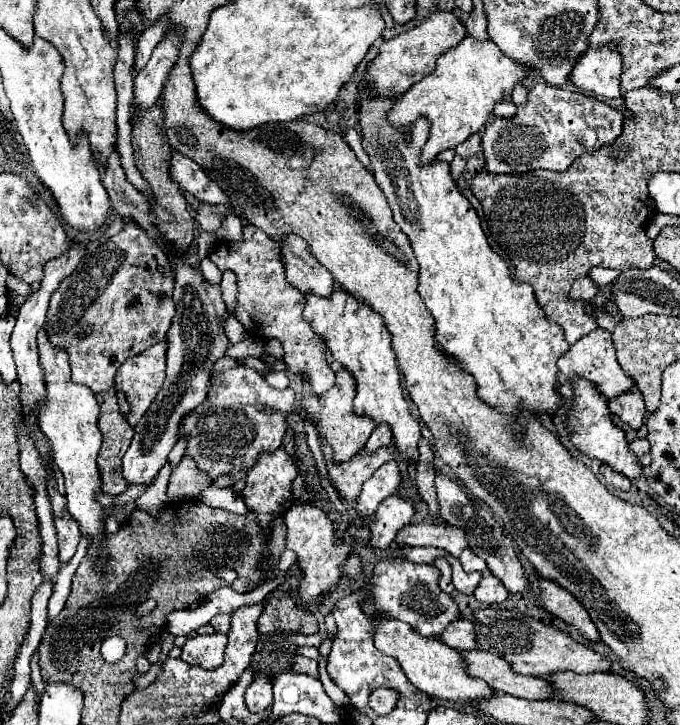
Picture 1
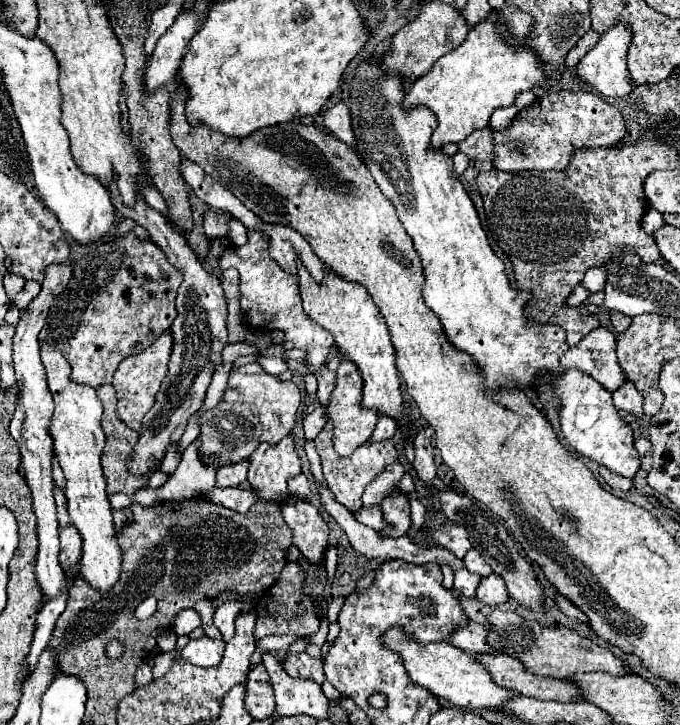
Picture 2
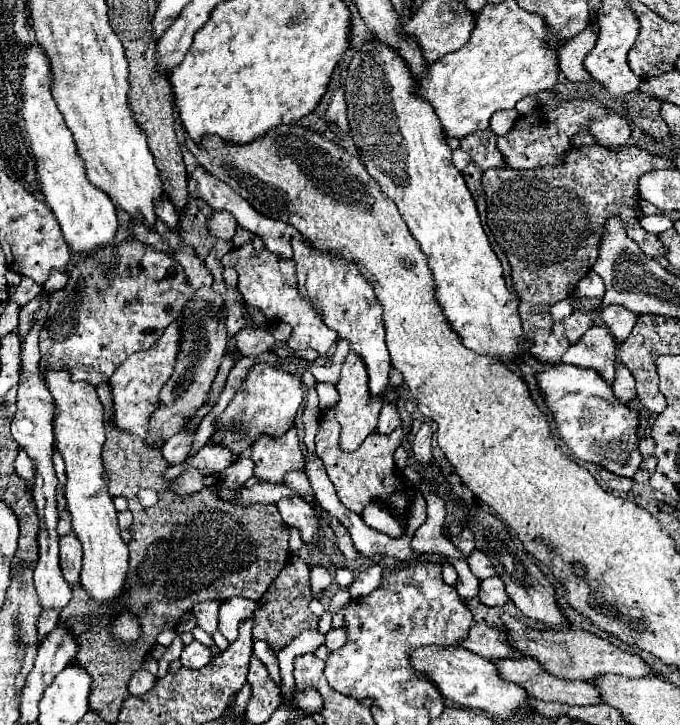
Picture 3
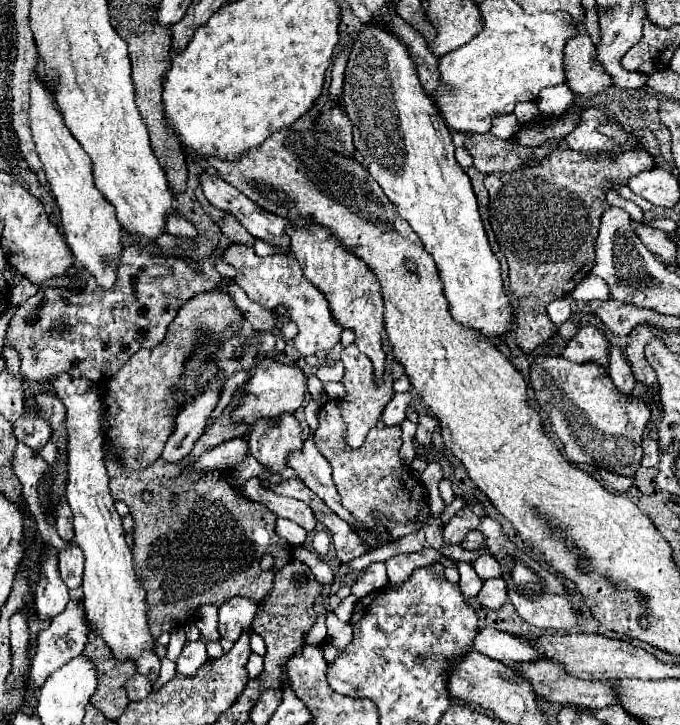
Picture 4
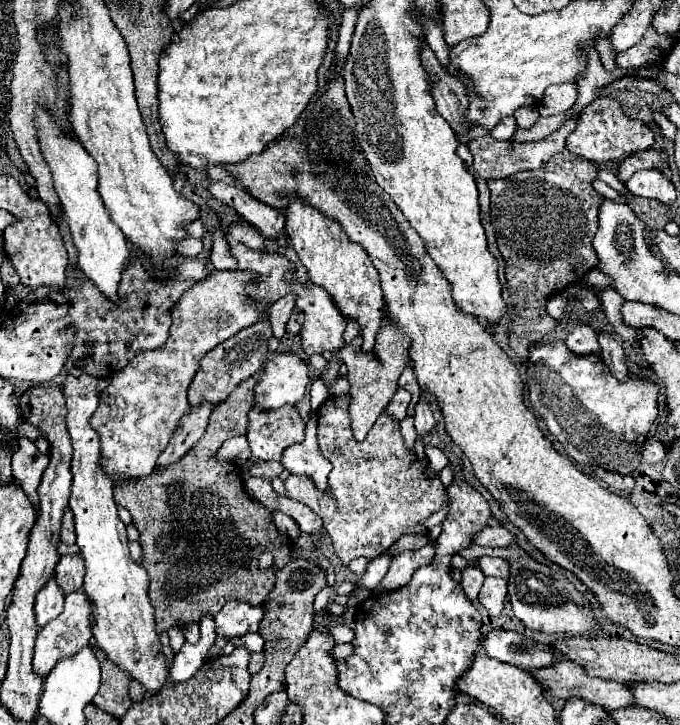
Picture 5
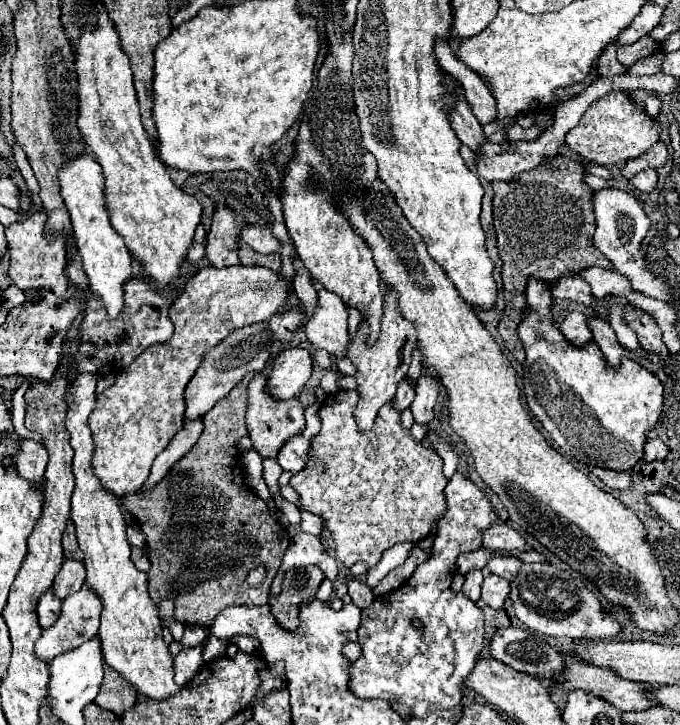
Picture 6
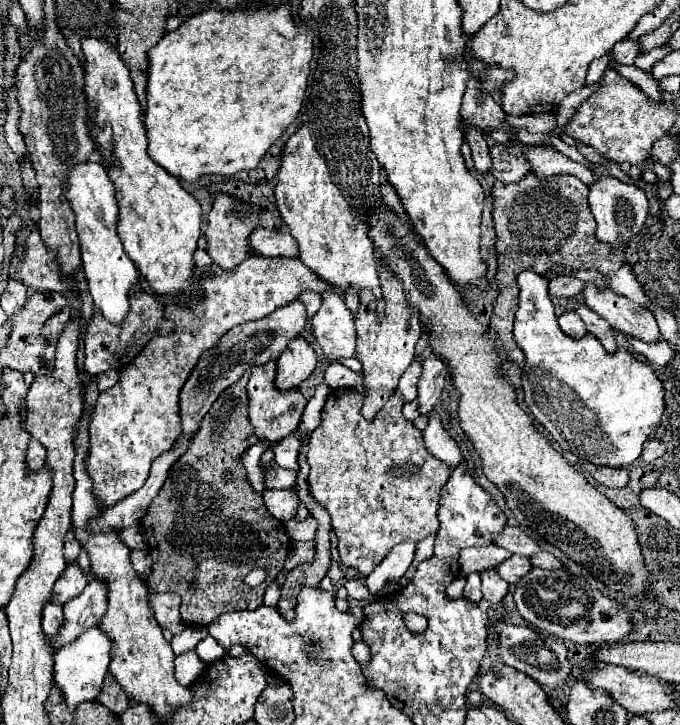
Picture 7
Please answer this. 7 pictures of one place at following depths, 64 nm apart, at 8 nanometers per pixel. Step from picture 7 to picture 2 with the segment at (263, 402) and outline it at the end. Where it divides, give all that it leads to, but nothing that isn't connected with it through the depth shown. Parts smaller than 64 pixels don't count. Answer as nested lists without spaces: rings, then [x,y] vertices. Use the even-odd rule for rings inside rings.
[[[286,436],[278,444],[262,442],[250,456],[248,480],[260,500],[282,502],[288,498],[286,480],[300,474],[302,460],[294,446],[294,436]]]

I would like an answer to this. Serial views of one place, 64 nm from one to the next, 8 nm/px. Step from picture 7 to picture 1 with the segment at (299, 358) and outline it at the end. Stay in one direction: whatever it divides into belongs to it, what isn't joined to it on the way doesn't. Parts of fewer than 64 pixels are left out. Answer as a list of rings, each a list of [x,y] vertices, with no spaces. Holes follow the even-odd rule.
[[[240,364],[238,368],[226,370],[218,374],[214,384],[210,384],[206,402],[202,402],[202,406],[198,406],[198,410],[194,410],[194,414],[188,414],[182,422],[182,436],[188,436],[186,454],[192,456],[198,462],[198,468],[208,476],[212,476],[212,480],[218,478],[220,474],[234,472],[244,466],[250,468],[262,450],[272,452],[282,444],[284,434],[288,432],[288,418],[294,414],[294,404],[296,404],[296,392],[292,388],[278,390],[270,386],[266,382],[266,376],[256,372],[254,368]]]

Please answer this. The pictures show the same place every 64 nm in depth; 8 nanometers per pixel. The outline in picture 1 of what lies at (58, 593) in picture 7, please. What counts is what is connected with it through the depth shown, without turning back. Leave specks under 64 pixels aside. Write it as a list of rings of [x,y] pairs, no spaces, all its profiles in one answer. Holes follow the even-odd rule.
[[[66,512],[62,518],[54,518],[56,524],[56,532],[58,532],[58,548],[60,548],[60,562],[70,562],[72,556],[76,554],[78,542],[82,538],[78,524],[70,518],[70,514]]]

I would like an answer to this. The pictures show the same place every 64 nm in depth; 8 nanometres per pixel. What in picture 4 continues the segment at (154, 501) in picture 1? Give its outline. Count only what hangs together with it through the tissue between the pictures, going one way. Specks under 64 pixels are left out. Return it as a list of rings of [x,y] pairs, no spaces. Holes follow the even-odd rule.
[[[214,382],[210,388],[206,388],[202,394],[198,394],[182,408],[176,420],[176,428],[164,446],[162,452],[164,460],[178,462],[186,458],[186,454],[190,454],[196,440],[204,434],[206,422],[218,404],[218,398],[220,398],[220,384]]]

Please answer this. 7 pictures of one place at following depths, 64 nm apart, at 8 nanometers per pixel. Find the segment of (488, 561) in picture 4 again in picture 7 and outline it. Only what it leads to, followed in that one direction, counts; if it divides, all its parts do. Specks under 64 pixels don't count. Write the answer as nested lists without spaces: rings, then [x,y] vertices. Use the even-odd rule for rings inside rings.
[[[514,554],[512,558],[508,558],[506,562],[502,562],[502,564],[496,566],[496,572],[498,572],[506,582],[510,582],[512,586],[516,586],[516,584],[520,582],[520,578],[522,578],[524,574],[528,574],[530,570],[532,570],[530,558],[520,556],[520,554]]]

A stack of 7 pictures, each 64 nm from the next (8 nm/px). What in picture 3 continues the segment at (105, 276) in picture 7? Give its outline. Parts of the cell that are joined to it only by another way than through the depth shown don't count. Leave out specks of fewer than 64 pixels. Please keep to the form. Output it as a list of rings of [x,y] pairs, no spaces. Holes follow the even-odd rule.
[[[32,42],[30,48],[24,50],[24,70],[22,70],[22,114],[24,128],[30,136],[32,154],[36,160],[36,174],[42,184],[42,194],[46,204],[52,208],[62,234],[74,254],[90,256],[100,246],[110,244],[118,232],[116,208],[110,198],[98,190],[86,176],[84,160],[78,156],[74,138],[64,124],[60,110],[50,92],[50,66],[44,50]]]

